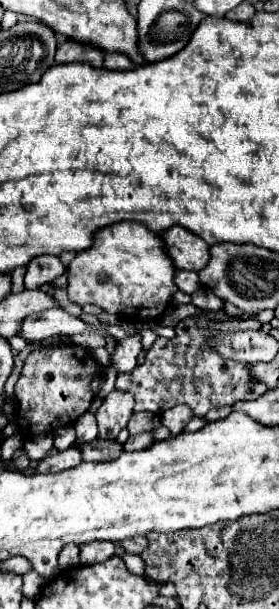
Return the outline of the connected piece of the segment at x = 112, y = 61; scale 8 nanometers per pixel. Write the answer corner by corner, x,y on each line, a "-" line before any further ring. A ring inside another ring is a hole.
107,53
105,55
105,69
109,69
109,71
129,71
133,67
135,67
133,61
123,53

